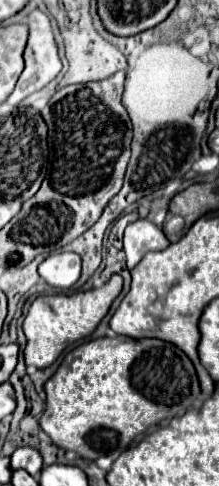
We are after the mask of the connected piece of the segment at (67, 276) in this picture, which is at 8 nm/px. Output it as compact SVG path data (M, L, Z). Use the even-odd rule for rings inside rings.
M76 252L52 254L42 260L38 274L54 288L70 288L80 278L80 256Z

